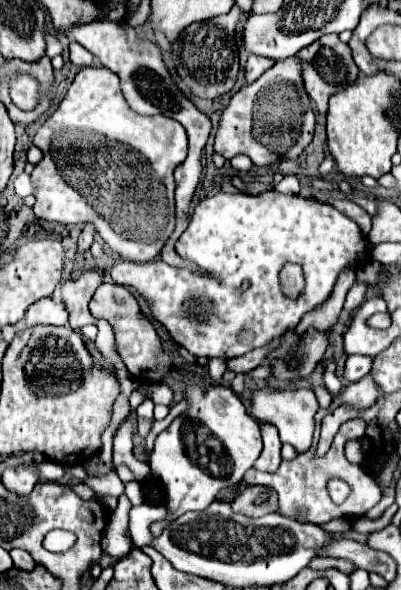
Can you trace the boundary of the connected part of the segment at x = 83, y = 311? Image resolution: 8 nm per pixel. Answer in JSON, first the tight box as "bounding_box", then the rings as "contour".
{"bounding_box":[61,271,101,329],"contour":[[[87,271],[75,281],[67,281],[61,287],[61,299],[69,311],[69,327],[81,329],[87,323],[95,323],[95,317],[89,313],[89,301],[95,289],[101,285],[101,275],[97,271]]]}

